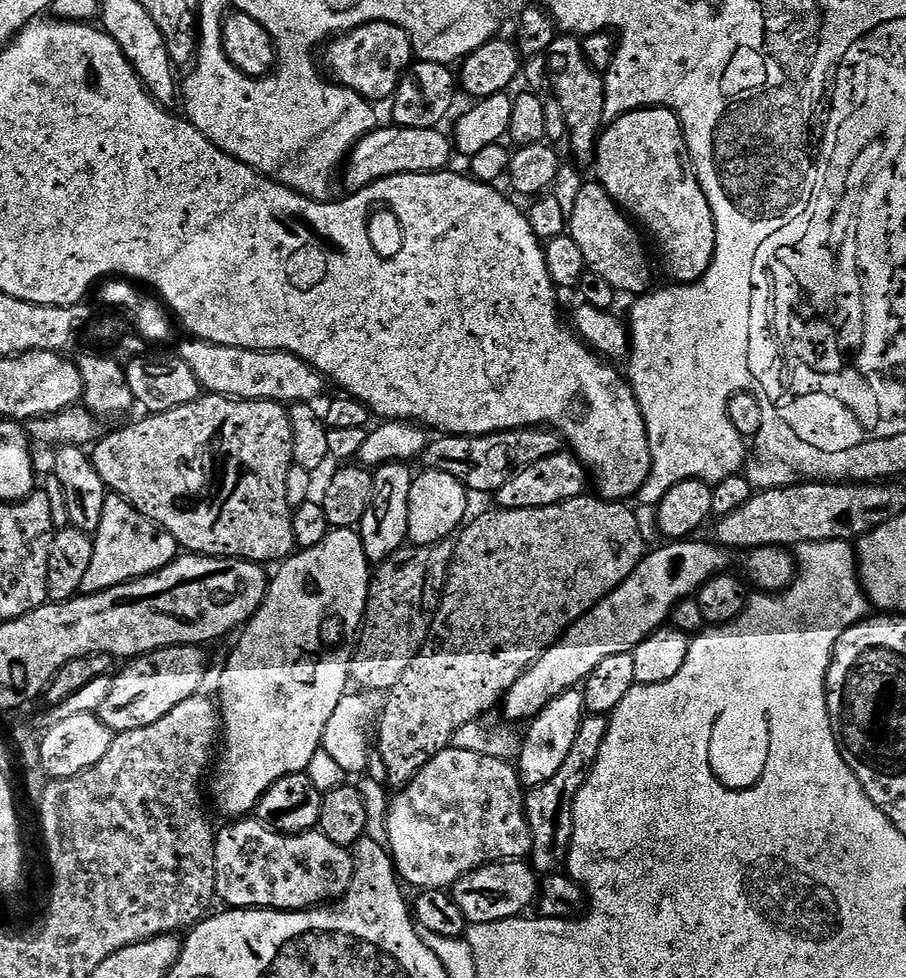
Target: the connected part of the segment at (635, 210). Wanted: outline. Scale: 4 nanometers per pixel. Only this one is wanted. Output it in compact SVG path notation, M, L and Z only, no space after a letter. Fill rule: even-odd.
M665 107L640 108L637 112L627 112L624 116L615 117L601 131L596 145L595 168L595 179L601 187L629 217L635 218L641 225L644 223L652 231L653 238L660 243L664 264L673 276L671 279L678 284L695 284L704 277L714 258L716 227L712 211L706 202L706 194L696 180L690 163L688 144L684 140L684 127L680 125L676 113Z

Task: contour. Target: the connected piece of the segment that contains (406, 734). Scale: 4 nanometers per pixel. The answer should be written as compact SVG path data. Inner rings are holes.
M591 495L575 496L569 500L558 502L554 506L542 506L534 510L510 510L497 507L496 512L482 513L472 525L469 523L459 533L460 541L457 542L456 553L452 556L452 565L449 568L447 565L446 568L446 579L443 581L442 595L434 613L430 638L425 640L424 647L410 662L410 666L406 666L406 674L402 674L400 681L387 693L388 701L385 702L384 713L380 716L380 760L384 763L385 770L388 771L389 781L387 780L387 783L389 785L392 783L396 784L395 786L403 786L410 783L416 773L422 771L426 766L426 762L430 762L449 747L456 730L468 723L479 721L482 717L480 715L490 711L495 704L497 707L501 703L504 693L512 688L522 673L546 649L552 647L573 624L577 624L594 605L605 600L619 584L626 582L626 578L630 578L632 571L644 559L646 555L644 532L640 529L639 518L627 508L629 505Z

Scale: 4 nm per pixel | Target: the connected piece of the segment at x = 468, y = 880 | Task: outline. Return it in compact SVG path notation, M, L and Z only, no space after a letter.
M505 860L498 864L484 864L466 874L457 884L452 885L450 895L455 900L458 910L462 910L465 921L469 925L498 922L499 920L515 920L523 917L528 907L535 905L538 900L538 876L527 863L519 860Z

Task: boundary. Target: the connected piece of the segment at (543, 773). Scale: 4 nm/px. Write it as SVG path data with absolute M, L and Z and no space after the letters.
M580 690L563 692L550 701L537 716L532 717L527 725L528 733L523 733L518 757L520 783L525 789L535 790L552 783L554 774L562 770L562 762L566 762L570 746L574 746L574 738L578 738L580 724L585 717L584 694Z

